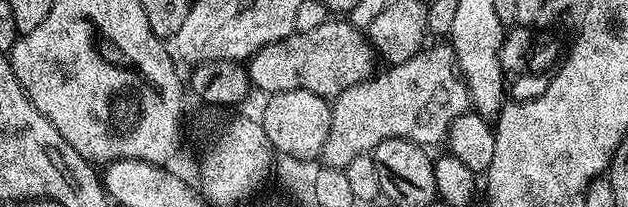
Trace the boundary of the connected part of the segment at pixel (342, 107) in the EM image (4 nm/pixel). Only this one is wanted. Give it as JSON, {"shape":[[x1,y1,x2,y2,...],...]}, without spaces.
{"shape":[[452,45,432,46,332,99,331,128,319,155,324,165,344,170,355,156,372,154,383,140,392,138,411,140,426,148,446,141,449,125,470,109,469,89,458,71]]}

